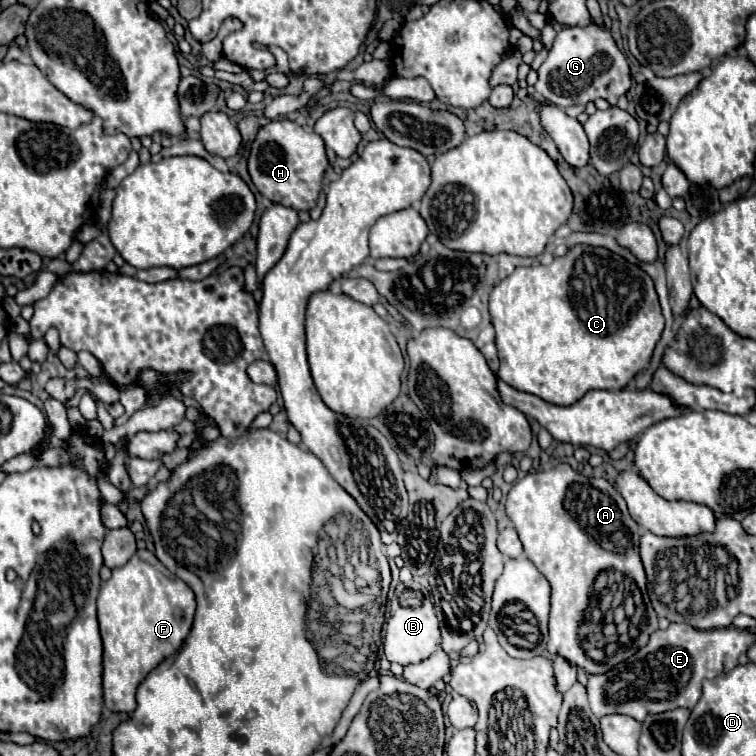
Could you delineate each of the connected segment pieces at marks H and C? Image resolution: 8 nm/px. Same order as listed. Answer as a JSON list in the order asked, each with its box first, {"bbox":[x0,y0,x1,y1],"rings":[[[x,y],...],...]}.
[{"bbox":[249,120,329,212],"rings":[[[273,120],[265,124],[249,152],[249,176],[259,194],[297,212],[311,210],[317,204],[327,166],[329,160],[321,136],[291,120]]]},{"bbox":[489,244,665,406],"rings":[[[577,244],[577,246],[569,248],[569,252],[565,256],[555,258],[549,266],[539,264],[539,266],[529,266],[529,268],[515,268],[505,280],[501,280],[501,284],[497,284],[493,288],[493,292],[489,296],[489,314],[491,314],[491,324],[497,330],[495,344],[497,344],[497,352],[499,352],[499,360],[501,360],[499,378],[521,392],[535,394],[551,404],[557,404],[557,406],[569,406],[569,404],[577,402],[581,396],[585,396],[585,392],[589,392],[589,390],[621,390],[621,388],[625,388],[629,380],[633,380],[637,374],[641,374],[647,368],[653,350],[655,350],[655,344],[659,342],[663,326],[665,326],[651,276],[645,270],[641,270],[637,264],[629,264],[623,256],[609,252],[607,248],[593,248],[593,246],[585,246],[585,244]]]}]

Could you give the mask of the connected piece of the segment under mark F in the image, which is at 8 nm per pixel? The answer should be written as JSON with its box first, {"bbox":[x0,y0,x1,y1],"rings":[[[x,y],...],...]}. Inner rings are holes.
{"bbox":[97,550,195,712],"rings":[[[137,550],[133,558],[119,568],[113,568],[111,578],[101,586],[97,598],[97,618],[103,638],[103,702],[113,712],[133,712],[135,692],[143,678],[165,658],[175,654],[187,638],[195,614],[195,594],[177,576],[173,576],[155,554],[149,550]]]}

